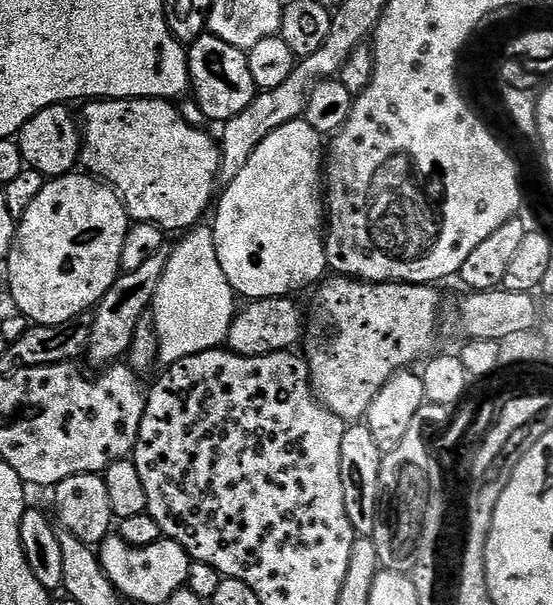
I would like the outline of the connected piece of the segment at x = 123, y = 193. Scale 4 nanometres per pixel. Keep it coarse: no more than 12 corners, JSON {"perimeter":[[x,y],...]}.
{"perimeter":[[91,100],[89,175],[131,221],[195,227],[219,141],[168,100]]}

